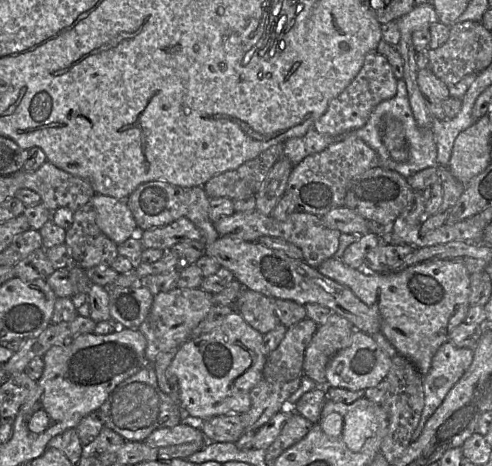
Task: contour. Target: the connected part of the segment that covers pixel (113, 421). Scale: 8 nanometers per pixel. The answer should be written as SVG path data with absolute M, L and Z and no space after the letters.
M146 363L137 373L118 384L110 393L105 402L99 408L103 414L103 420L106 427L109 427L125 441L143 442L155 430L161 428L171 428L180 423L190 423L189 418L172 398L165 394L158 385L157 376L153 364Z

